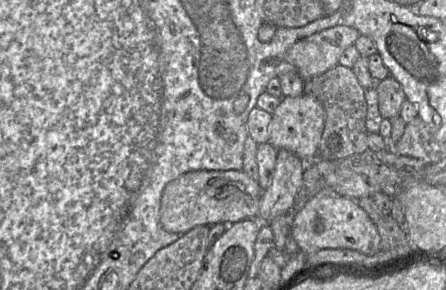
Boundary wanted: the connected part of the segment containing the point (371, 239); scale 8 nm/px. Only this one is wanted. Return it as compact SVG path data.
M323 190L311 198L301 210L293 213L291 234L299 250L305 254L322 249L352 249L365 255L374 255L380 250L381 239L376 224L354 199Z

